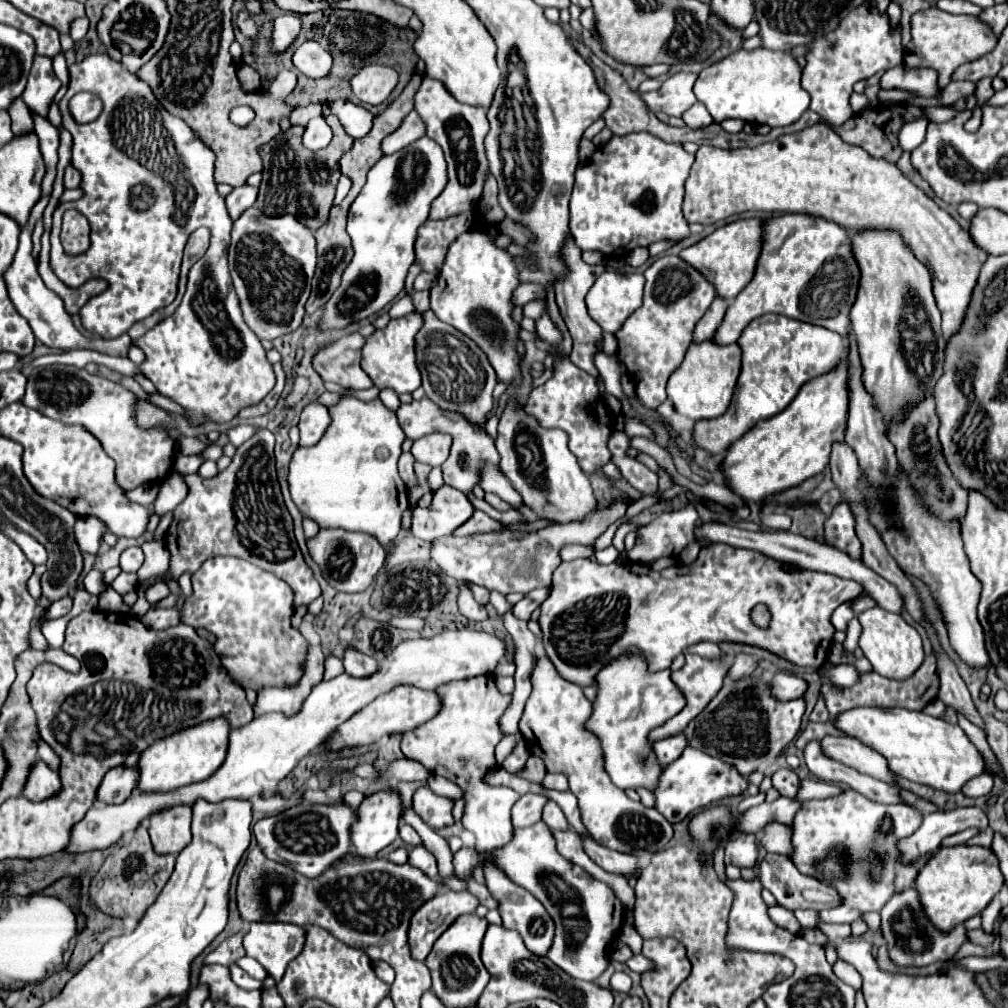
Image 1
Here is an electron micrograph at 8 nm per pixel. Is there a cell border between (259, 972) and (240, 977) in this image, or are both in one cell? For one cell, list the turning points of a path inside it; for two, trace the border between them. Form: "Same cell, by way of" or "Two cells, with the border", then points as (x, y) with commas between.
Two cells, with the border (236, 965), (240, 965), (240, 967), (242, 967), (242, 969), (245, 970), (247, 974), (249, 974), (249, 976), (252, 976), (257, 980), (263, 981)

